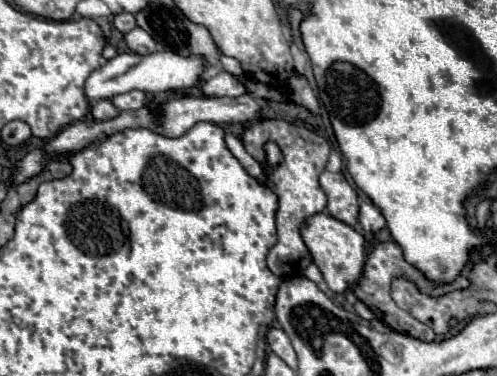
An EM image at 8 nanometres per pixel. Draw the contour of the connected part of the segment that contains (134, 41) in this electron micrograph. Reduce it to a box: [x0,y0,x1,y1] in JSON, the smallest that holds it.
[124,28,156,56]

